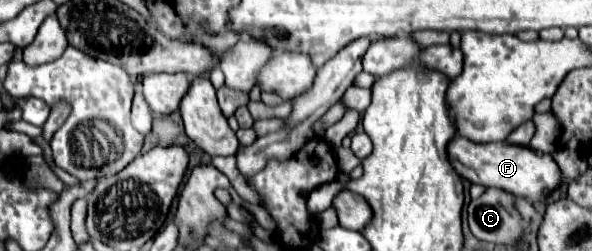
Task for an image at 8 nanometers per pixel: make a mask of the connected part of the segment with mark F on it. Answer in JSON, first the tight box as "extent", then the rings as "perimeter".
{"extent":[449,135,563,203],"perimeter":[[[457,135],[451,145],[449,145],[449,159],[455,165],[455,171],[459,175],[467,177],[471,183],[483,185],[483,187],[493,187],[493,189],[503,189],[515,197],[523,197],[531,203],[543,201],[543,197],[551,191],[555,191],[563,175],[559,171],[559,165],[549,153],[533,151],[529,147],[519,147],[519,145],[509,145],[505,141],[499,143],[473,143],[461,135]]]}

